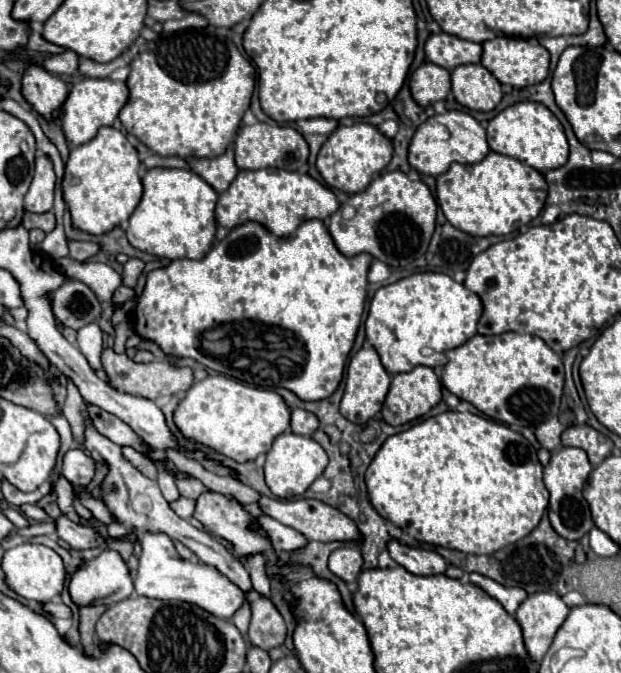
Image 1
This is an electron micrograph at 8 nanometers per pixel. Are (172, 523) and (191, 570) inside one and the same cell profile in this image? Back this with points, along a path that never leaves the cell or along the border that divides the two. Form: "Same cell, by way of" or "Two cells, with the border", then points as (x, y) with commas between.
Two cells, with the border (139, 537), (143, 536), (145, 533), (165, 534), (168, 535), (172, 540), (174, 540)

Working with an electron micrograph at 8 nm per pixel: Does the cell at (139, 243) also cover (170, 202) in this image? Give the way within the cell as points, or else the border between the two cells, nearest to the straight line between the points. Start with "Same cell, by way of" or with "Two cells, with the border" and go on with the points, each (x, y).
Same cell, by way of (160, 237), (158, 224), (170, 216)

